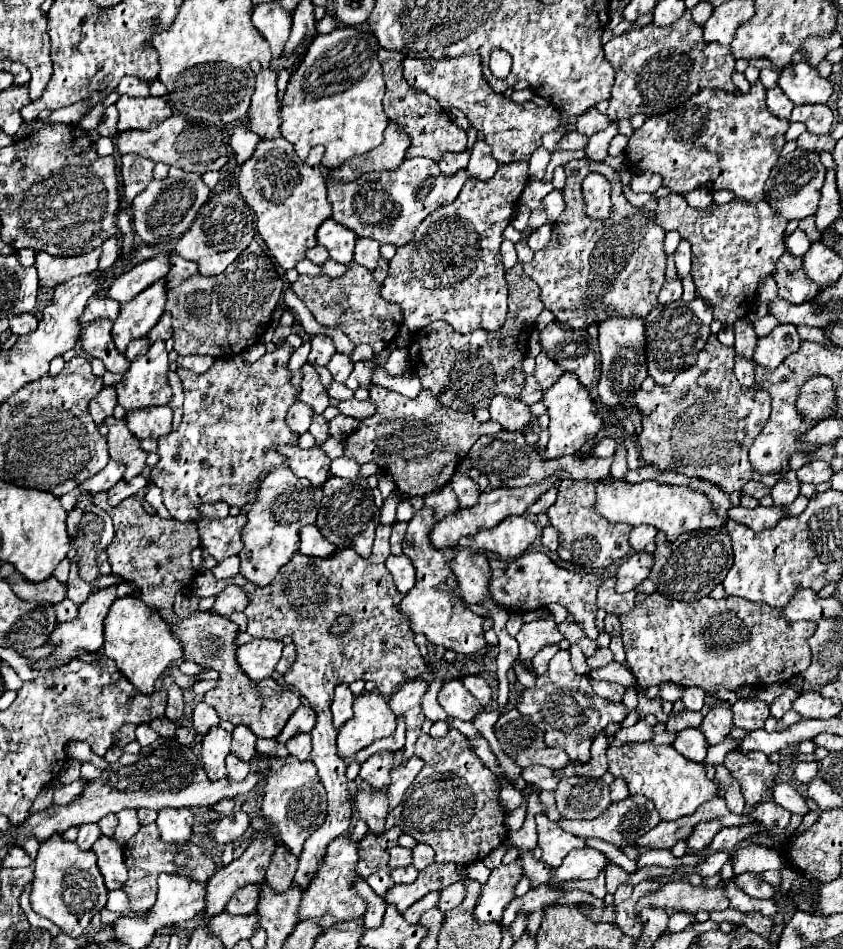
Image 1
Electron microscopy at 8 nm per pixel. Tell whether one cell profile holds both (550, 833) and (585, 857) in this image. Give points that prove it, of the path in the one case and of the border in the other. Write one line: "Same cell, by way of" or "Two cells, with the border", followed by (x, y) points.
Two cells, with the border (552, 868), (557, 868), (562, 863), (562, 860), (567, 856), (567, 853), (570, 853), (572, 850), (575, 849), (583, 848), (585, 846)

